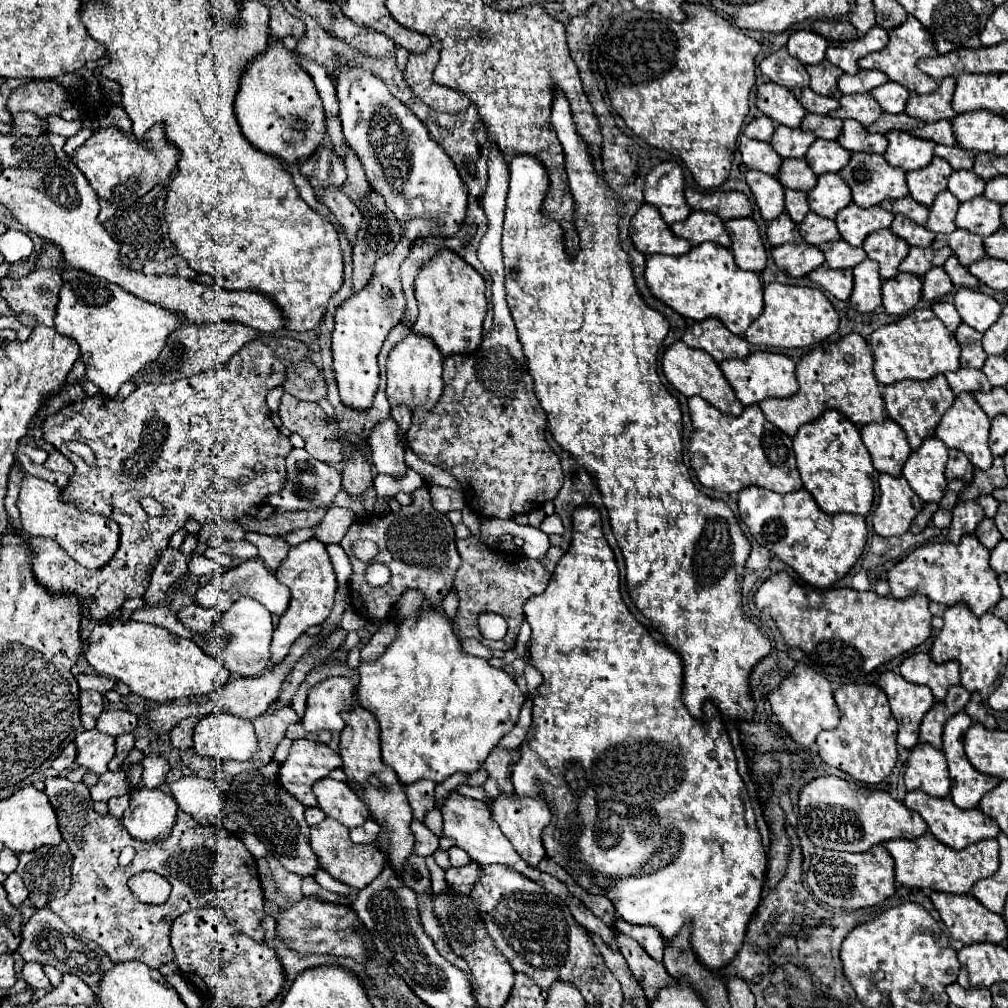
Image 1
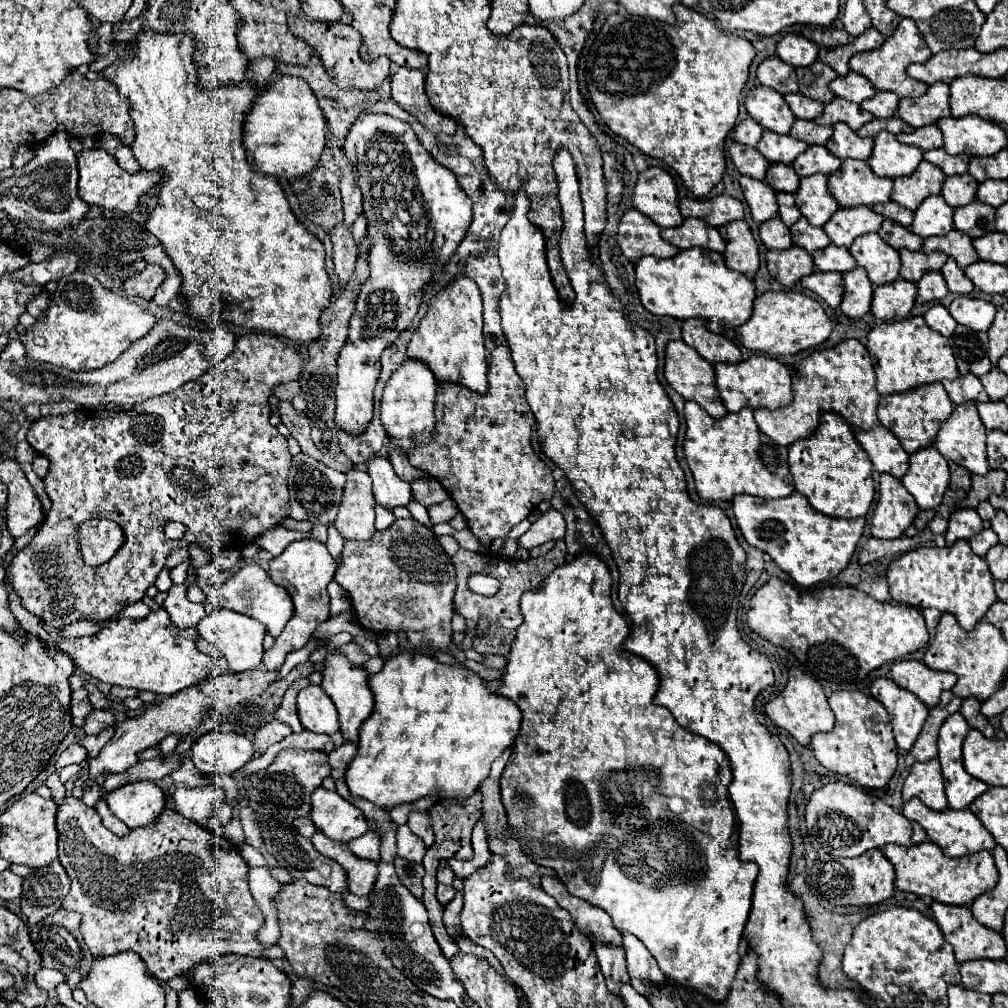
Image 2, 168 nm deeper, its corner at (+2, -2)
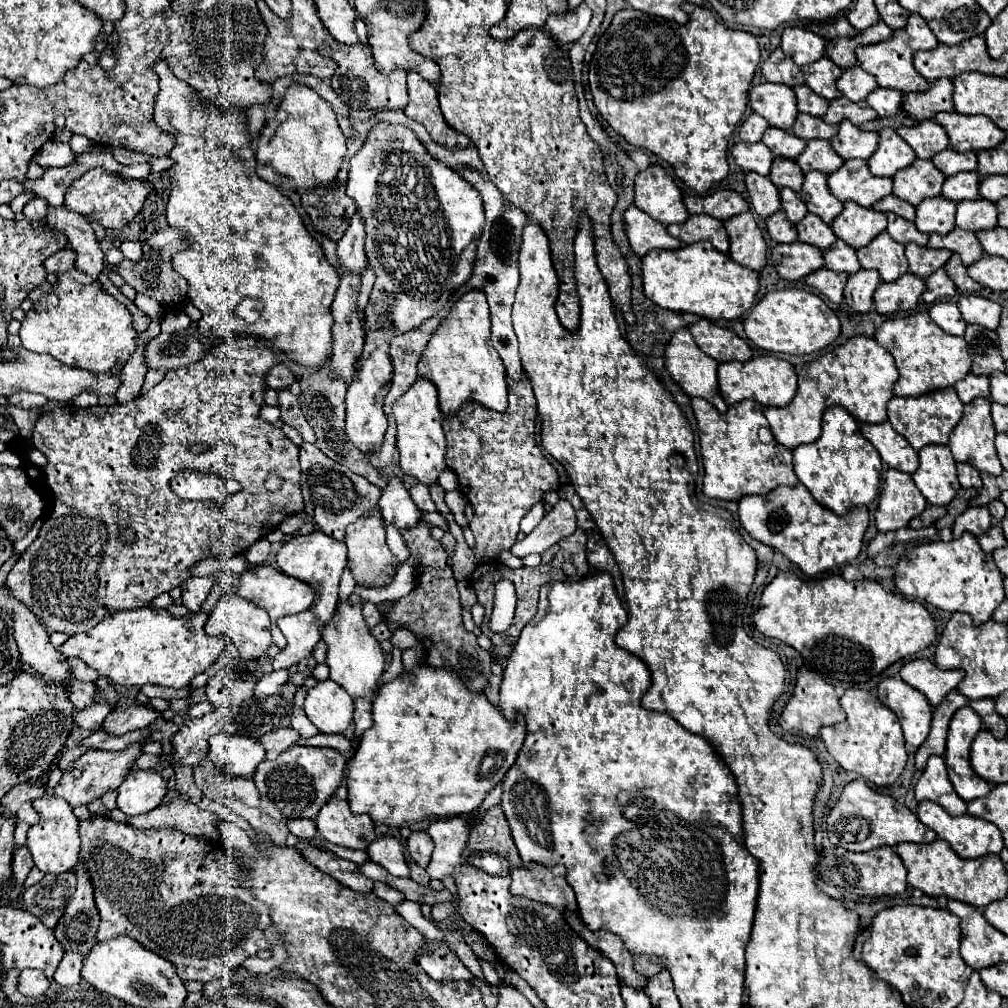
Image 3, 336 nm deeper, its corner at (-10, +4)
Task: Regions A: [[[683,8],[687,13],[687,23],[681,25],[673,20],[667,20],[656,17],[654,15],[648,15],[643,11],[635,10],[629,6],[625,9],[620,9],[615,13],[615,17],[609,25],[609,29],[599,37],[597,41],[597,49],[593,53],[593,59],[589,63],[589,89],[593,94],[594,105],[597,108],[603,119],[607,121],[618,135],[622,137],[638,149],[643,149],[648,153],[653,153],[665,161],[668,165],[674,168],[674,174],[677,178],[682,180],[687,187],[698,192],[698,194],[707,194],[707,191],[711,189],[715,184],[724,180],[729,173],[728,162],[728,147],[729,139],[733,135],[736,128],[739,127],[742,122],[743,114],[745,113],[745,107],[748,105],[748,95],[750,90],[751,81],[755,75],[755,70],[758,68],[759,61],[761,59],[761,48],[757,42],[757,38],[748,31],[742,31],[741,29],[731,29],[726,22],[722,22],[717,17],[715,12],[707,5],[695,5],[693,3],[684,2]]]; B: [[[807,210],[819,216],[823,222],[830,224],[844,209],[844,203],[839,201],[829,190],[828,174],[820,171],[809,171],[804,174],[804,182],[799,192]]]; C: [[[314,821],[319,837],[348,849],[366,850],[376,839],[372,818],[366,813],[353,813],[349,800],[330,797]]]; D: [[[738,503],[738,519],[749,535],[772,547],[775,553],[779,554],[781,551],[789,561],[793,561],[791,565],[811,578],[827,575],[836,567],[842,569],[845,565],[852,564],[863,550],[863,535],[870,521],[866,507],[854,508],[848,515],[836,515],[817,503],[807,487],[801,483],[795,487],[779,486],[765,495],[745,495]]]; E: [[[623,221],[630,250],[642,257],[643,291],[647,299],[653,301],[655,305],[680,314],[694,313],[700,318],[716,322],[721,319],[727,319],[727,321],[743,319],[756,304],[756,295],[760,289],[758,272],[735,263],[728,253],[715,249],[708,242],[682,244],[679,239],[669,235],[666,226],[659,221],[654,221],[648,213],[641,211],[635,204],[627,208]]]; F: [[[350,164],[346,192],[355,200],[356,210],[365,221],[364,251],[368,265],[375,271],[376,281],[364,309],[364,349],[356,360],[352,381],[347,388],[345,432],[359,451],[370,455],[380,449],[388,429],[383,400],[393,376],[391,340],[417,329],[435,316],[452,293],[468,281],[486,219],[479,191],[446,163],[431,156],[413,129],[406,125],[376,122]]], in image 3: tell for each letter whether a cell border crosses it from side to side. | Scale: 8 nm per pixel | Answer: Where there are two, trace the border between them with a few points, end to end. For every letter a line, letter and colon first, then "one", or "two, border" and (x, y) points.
A: one
B: one
C: one
D: one
E: two, border (682, 246), (675, 249), (650, 250), (642, 258)
F: one

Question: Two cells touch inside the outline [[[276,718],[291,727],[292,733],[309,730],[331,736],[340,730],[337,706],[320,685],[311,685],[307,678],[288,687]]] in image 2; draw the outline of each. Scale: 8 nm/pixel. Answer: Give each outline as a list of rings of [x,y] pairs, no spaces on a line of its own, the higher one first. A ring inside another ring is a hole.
[[[307,678],[297,679],[293,682],[283,694],[282,703],[277,709],[276,718],[291,727],[292,733],[304,730],[297,714],[296,700],[299,691],[302,691],[308,685],[310,685],[310,681]]]
[[[308,685],[297,694],[297,714],[304,730],[333,735],[340,730],[337,706],[320,685]]]

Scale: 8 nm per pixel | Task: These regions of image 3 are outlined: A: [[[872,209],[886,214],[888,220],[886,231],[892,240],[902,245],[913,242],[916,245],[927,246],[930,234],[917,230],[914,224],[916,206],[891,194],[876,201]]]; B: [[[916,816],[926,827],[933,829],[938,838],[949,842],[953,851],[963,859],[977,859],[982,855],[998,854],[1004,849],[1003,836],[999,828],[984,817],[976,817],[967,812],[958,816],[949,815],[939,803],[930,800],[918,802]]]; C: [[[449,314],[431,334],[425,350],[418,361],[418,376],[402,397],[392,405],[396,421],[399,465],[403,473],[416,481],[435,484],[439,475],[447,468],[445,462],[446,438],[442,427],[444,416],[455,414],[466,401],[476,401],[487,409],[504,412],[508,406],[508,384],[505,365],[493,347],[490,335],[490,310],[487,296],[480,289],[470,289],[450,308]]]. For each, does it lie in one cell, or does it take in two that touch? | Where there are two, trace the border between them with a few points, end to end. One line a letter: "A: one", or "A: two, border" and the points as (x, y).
A: two, border (885, 213), (889, 211), (895, 212), (913, 222)
B: one
C: two, border (418, 376), (426, 376), (434, 383), (438, 395), (438, 406), (444, 415)

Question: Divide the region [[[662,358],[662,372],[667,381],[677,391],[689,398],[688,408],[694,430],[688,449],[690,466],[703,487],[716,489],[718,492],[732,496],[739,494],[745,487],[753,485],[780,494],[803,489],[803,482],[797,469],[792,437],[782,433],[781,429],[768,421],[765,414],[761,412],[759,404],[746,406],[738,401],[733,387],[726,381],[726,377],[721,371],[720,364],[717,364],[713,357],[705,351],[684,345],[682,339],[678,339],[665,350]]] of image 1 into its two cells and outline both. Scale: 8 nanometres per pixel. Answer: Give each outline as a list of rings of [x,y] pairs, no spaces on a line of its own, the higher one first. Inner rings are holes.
[[[678,339],[665,350],[662,358],[662,372],[667,381],[685,397],[703,397],[705,401],[709,401],[710,405],[717,407],[722,413],[742,415],[746,405],[738,401],[733,387],[726,381],[726,377],[721,371],[720,364],[717,364],[708,353],[692,349],[692,347],[684,345],[682,339]]]
[[[703,397],[688,401],[694,430],[688,449],[690,466],[703,487],[732,496],[753,485],[780,494],[803,489],[792,437],[768,421],[759,404],[745,406],[742,415],[736,416],[722,413]]]

